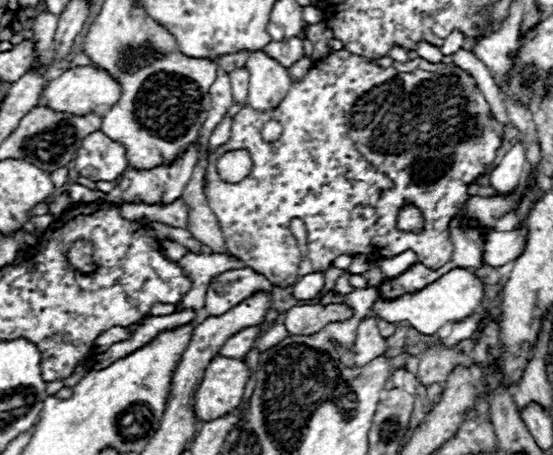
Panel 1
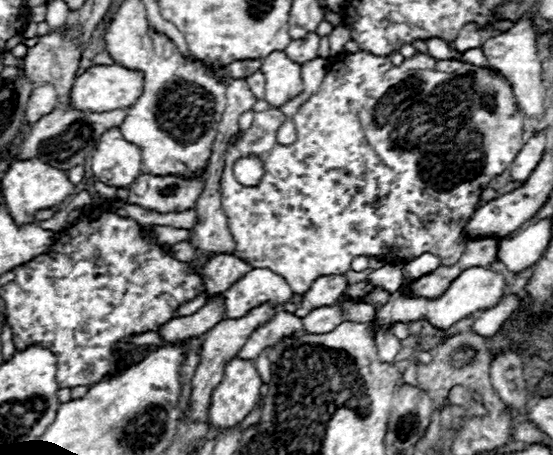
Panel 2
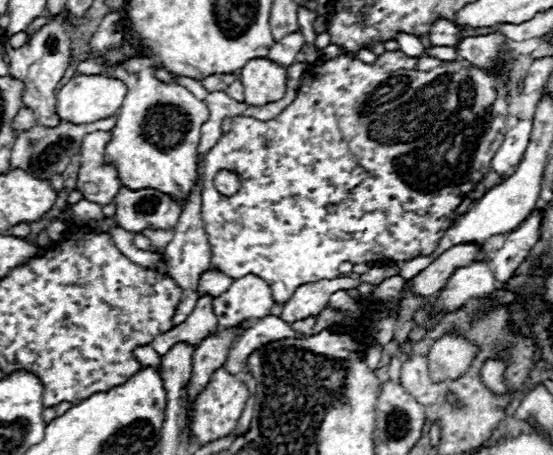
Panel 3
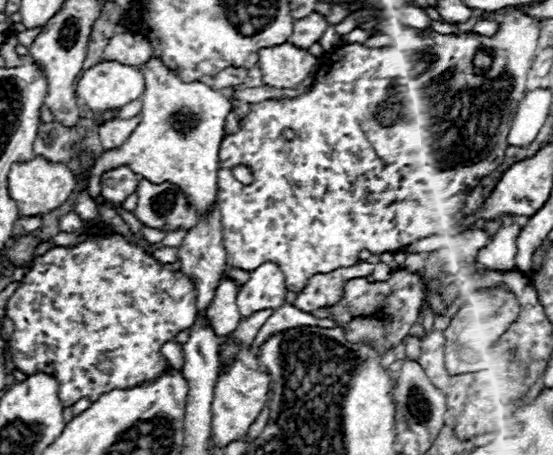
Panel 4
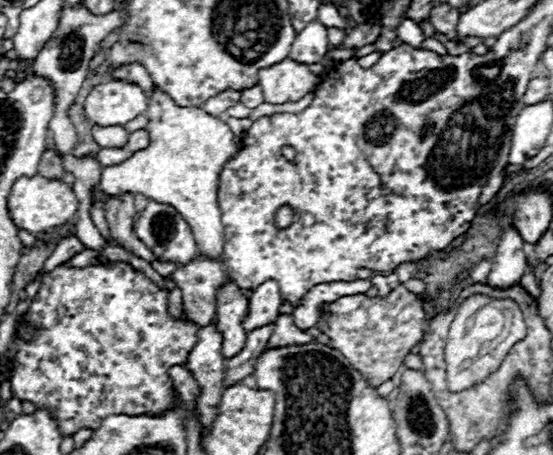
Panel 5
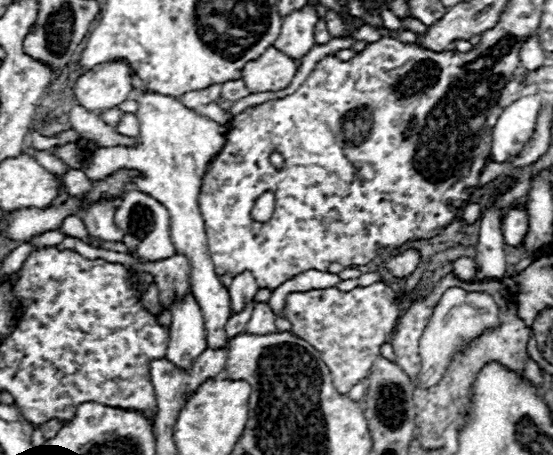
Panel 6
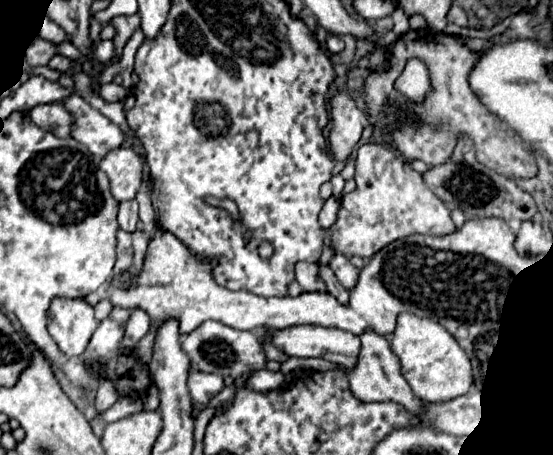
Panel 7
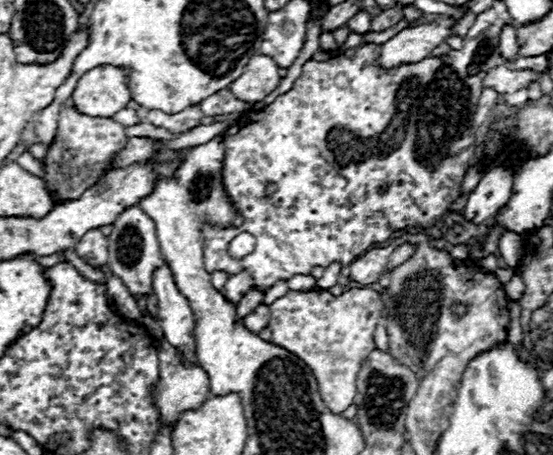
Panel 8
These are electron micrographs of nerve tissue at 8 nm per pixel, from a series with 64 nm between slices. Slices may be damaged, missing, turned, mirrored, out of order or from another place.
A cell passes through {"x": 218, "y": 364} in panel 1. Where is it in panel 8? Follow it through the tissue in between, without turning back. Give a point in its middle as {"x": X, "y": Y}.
{"x": 208, "y": 443}

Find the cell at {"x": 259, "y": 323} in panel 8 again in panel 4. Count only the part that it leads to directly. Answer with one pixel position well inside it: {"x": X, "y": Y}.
{"x": 288, "y": 317}

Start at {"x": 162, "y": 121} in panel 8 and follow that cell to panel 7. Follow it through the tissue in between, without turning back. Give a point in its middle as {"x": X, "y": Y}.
{"x": 124, "y": 261}

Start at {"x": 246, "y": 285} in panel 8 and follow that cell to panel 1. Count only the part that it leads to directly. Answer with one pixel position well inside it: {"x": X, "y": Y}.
{"x": 226, "y": 290}

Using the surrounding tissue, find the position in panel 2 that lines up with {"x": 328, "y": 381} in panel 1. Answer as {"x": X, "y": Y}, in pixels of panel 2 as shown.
{"x": 345, "y": 382}

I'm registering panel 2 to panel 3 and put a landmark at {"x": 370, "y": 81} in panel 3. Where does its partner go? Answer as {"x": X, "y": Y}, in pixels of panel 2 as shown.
{"x": 391, "y": 77}

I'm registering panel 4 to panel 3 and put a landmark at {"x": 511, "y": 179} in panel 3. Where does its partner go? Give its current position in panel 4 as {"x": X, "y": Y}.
{"x": 528, "y": 158}

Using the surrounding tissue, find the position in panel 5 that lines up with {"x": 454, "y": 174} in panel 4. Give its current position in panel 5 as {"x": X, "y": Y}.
{"x": 457, "y": 197}

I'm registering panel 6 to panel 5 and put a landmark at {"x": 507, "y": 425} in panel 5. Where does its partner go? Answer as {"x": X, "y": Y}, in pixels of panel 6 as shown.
{"x": 480, "y": 424}

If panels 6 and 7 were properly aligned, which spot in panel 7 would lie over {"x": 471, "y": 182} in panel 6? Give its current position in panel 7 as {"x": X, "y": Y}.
{"x": 302, "y": 28}

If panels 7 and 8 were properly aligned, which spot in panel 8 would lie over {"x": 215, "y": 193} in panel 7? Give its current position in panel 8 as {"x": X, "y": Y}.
{"x": 275, "y": 173}

